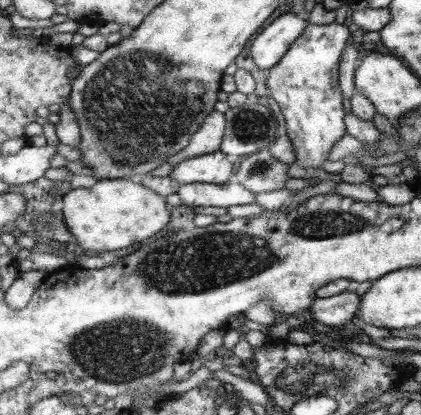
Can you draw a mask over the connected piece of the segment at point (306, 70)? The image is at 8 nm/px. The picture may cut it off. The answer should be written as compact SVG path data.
M308 23L304 34L289 48L288 54L277 64L269 68L267 86L270 96L278 102L284 115L287 135L292 141L296 153L296 163L304 168L322 168L322 162L328 159L330 149L334 148L342 136L346 135L348 126L345 124L345 113L342 106L343 94L340 90L340 69L346 42L350 38L350 30L344 23L312 24Z

